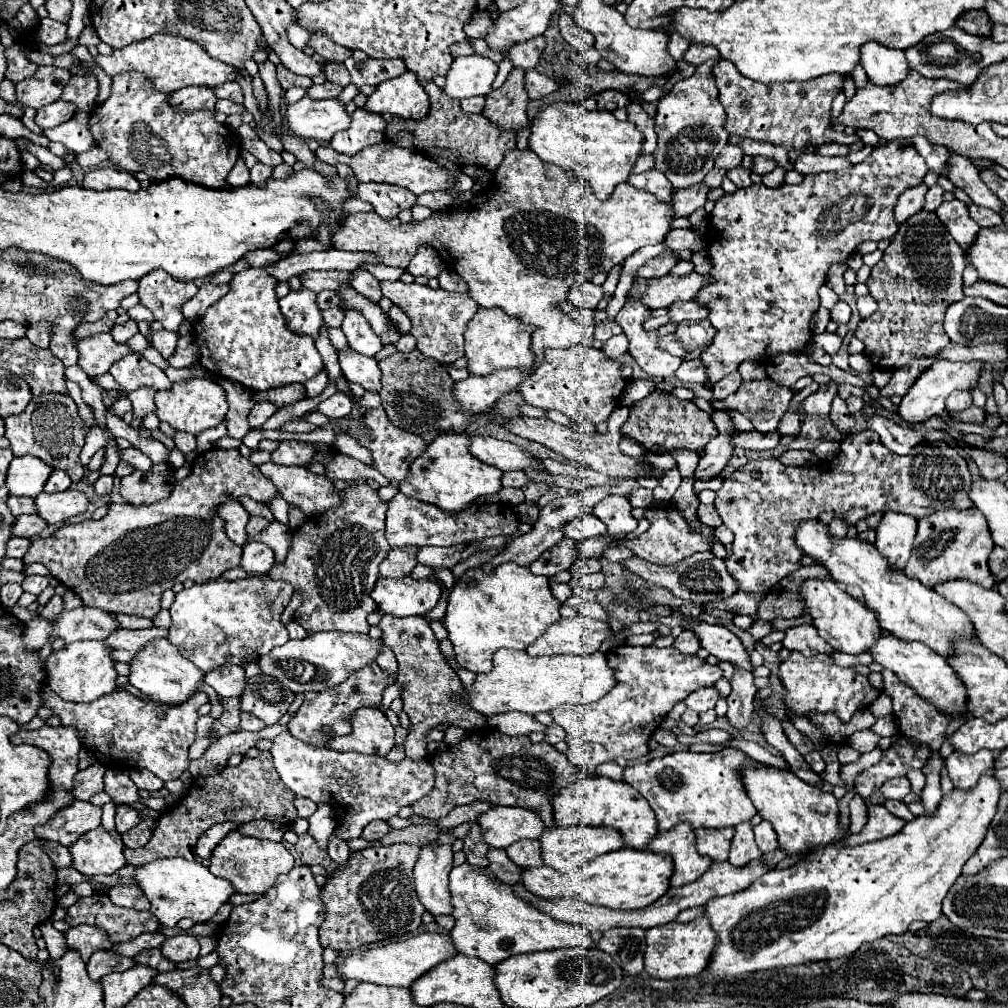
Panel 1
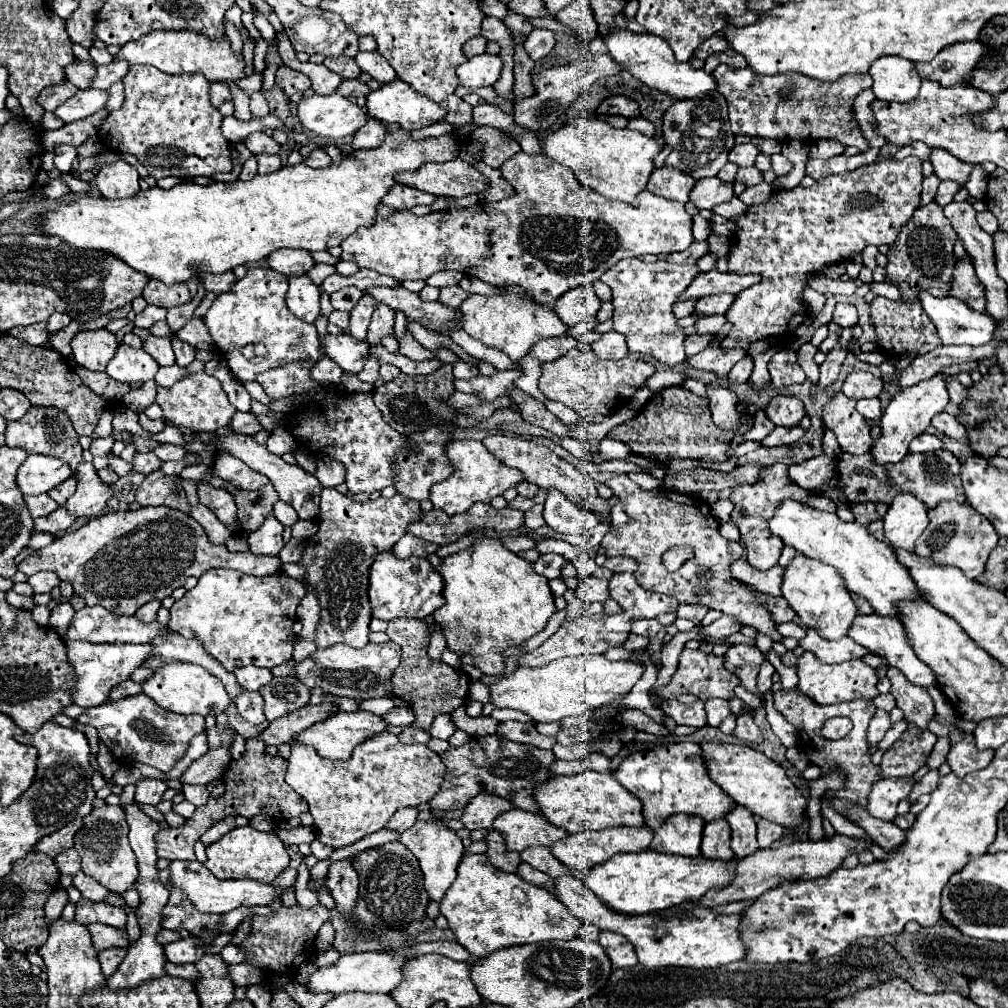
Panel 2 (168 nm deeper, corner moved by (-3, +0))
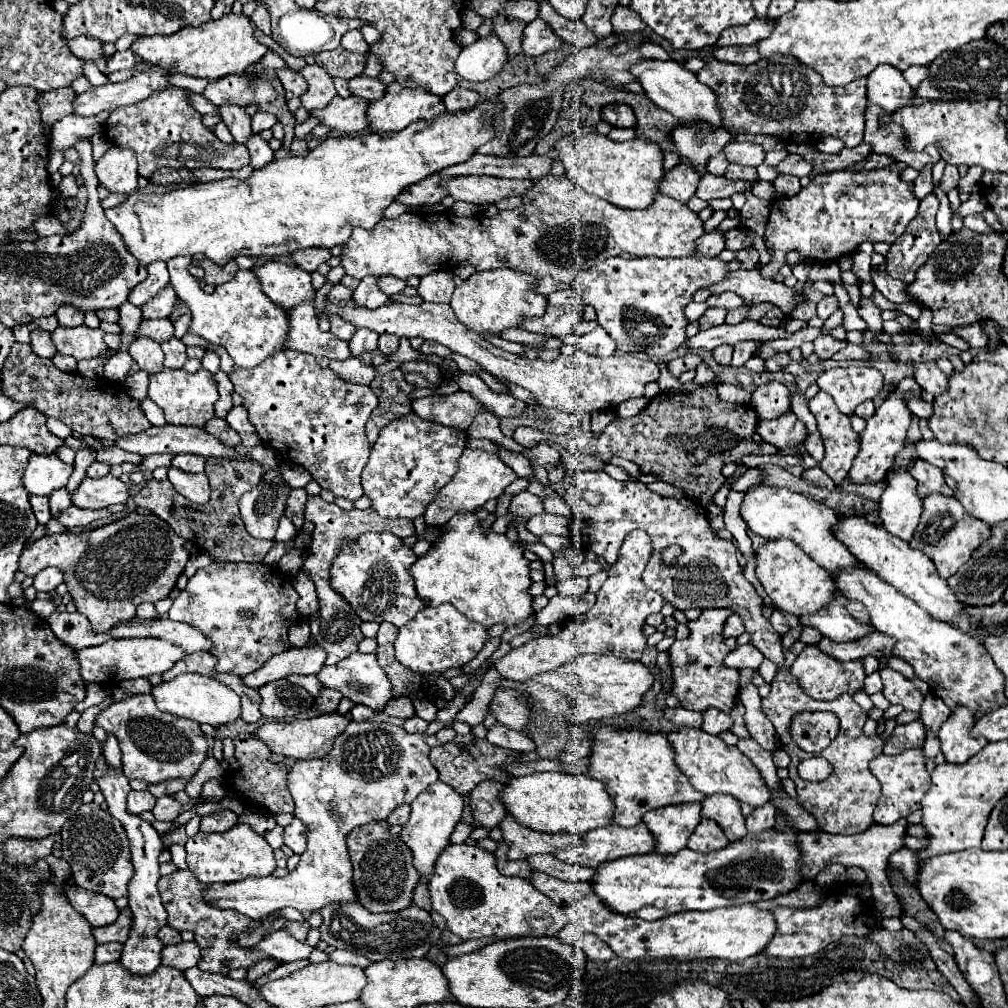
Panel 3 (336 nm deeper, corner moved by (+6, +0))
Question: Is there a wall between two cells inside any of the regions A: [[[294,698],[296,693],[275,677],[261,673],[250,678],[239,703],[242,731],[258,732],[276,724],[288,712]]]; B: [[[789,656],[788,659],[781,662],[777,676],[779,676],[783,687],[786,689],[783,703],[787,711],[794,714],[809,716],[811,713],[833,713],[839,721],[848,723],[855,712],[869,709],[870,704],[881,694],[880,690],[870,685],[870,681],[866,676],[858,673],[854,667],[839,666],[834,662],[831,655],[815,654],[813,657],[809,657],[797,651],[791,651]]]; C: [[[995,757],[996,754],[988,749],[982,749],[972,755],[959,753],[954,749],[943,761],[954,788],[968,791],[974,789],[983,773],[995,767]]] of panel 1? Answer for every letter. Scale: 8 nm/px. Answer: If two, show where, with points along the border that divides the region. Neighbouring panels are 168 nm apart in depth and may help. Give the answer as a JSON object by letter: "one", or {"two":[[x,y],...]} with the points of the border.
{"A":{"two":[[240,711],[251,712],[265,725]]},"B":"one","C":"one"}

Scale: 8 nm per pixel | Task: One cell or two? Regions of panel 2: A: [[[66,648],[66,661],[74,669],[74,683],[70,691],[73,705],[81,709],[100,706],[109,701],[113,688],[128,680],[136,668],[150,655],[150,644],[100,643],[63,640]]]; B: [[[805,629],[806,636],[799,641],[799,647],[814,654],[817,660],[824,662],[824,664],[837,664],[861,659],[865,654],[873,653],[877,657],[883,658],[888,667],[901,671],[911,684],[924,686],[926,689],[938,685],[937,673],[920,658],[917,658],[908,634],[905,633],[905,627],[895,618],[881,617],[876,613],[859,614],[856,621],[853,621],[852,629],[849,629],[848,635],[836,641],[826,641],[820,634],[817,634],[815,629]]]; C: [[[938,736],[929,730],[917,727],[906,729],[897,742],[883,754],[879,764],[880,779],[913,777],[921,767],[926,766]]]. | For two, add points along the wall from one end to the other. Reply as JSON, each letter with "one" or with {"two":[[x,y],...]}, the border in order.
{"A":"one","B":{"two":[[848,636],[859,644],[869,652]]},"C":"one"}

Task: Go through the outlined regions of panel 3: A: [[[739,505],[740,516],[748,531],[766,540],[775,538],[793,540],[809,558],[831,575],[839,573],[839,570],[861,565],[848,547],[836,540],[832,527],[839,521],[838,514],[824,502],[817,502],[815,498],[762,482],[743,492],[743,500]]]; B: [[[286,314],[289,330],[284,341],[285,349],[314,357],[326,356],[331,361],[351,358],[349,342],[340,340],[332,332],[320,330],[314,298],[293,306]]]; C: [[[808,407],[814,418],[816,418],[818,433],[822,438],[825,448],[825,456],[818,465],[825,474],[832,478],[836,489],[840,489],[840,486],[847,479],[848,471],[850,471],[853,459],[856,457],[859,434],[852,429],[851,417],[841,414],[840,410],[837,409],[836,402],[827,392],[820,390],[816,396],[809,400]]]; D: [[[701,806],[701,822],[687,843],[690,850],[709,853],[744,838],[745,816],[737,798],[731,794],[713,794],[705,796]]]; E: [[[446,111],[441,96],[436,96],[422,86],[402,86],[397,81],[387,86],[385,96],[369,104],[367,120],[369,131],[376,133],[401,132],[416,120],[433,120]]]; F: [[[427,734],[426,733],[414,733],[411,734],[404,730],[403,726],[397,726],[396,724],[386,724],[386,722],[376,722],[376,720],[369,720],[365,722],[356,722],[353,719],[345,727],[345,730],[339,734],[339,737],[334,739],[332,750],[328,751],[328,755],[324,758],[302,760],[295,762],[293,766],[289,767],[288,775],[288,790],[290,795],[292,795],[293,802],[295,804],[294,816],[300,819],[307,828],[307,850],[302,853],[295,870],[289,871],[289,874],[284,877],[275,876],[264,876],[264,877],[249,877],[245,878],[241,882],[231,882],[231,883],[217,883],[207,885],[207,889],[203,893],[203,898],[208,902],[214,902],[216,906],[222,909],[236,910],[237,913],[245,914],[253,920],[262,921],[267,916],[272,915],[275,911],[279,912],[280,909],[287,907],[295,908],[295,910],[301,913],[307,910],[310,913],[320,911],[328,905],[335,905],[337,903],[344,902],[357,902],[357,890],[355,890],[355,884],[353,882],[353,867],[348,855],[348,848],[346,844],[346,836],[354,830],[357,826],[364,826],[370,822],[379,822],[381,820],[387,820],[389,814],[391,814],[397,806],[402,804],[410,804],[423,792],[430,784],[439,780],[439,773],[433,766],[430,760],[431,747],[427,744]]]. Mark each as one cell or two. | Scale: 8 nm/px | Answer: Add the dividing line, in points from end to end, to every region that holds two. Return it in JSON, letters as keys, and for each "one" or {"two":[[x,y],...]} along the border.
{"A":"one","B":"one","C":"one","D":{"two":[[701,819],[706,818],[715,821],[729,842]]},"E":"one","F":"one"}

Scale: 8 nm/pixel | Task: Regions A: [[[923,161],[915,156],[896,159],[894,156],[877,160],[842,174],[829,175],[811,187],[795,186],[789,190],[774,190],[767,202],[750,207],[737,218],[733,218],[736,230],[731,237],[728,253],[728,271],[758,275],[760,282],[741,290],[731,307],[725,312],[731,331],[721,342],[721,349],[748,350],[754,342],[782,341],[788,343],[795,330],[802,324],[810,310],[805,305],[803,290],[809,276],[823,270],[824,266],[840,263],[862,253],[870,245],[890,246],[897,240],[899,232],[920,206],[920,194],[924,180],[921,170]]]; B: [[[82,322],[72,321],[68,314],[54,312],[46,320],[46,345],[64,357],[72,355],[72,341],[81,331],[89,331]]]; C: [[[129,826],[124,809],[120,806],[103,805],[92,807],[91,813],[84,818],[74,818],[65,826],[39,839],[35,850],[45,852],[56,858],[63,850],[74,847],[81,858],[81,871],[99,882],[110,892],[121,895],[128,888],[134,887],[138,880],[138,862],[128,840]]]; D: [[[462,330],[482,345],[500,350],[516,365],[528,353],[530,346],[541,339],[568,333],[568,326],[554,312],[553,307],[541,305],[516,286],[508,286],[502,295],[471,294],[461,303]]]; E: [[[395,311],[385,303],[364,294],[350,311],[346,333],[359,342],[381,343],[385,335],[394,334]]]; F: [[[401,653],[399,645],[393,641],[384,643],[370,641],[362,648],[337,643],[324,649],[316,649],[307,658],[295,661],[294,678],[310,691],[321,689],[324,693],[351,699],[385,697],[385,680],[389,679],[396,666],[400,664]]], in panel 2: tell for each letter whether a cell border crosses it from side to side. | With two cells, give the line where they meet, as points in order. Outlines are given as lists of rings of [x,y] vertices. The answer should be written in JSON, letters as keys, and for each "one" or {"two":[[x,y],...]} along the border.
{"A":"one","B":{"two":[[72,321],[64,328],[59,329],[50,338],[49,344]]},"C":{"two":[[82,819],[82,826],[73,837],[74,846]]},"D":"one","E":{"two":[[376,301],[367,330],[368,341]]},"F":"one"}

